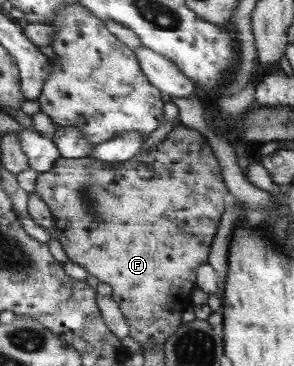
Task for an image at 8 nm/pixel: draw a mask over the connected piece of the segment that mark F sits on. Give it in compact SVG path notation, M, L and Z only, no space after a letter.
M176 126L158 145L147 150L141 150L128 161L111 164L94 156L81 157L80 159L68 159L62 156L56 165L49 171L39 174L35 191L48 205L57 219L60 232L59 240L69 255L72 262L85 268L89 274L97 277L100 282L108 283L113 287L114 301L122 308L123 314L130 322L130 337L137 342L141 349L154 349L165 346L166 342L176 334L183 325L182 315L184 311L194 310L195 305L190 301L190 295L197 287L199 267L209 263L212 244L221 224L223 213L230 201L229 187L223 176L221 163L218 163L214 150L208 145L208 141L198 131L188 129L185 126Z

